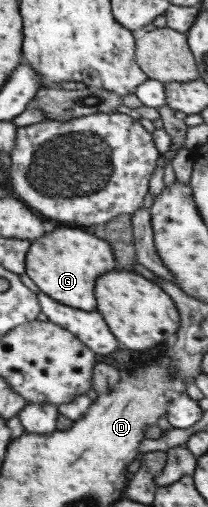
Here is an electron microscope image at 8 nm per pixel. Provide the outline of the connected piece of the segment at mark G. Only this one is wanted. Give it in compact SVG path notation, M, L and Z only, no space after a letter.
M64 225L53 232L42 234L38 240L31 241L27 253L24 256L24 273L33 281L37 288L49 298L79 310L93 310L95 298L93 298L93 282L99 274L109 272L115 268L114 256L109 243L102 238L89 234L81 227Z

